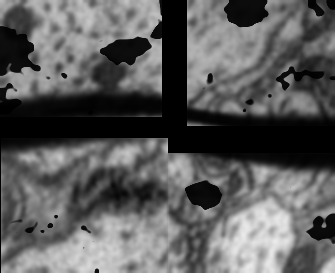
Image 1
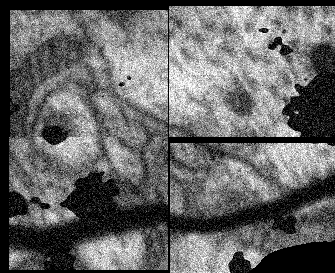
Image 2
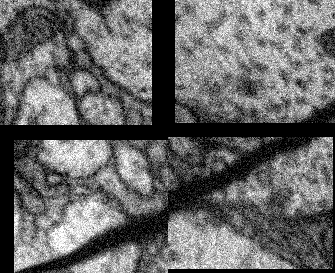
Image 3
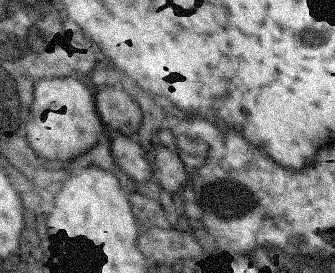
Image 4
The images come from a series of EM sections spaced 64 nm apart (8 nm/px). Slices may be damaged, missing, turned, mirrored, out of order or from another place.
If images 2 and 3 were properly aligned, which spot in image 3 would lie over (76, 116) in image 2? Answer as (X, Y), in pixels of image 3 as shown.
(56, 106)

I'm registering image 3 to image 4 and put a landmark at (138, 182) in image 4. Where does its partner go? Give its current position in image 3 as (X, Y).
(146, 204)

